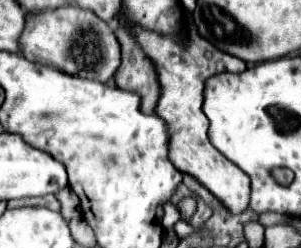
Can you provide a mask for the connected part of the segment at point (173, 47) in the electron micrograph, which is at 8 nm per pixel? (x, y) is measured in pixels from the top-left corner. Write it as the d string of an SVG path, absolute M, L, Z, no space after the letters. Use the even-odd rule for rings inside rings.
M189 16L189 38L185 46L181 46L173 36L159 36L155 32L147 32L141 28L133 28L137 42L141 48L151 56L155 62L155 68L159 72L159 84L161 84L161 98L157 102L155 112L167 122L169 126L169 160L177 166L179 172L185 172L193 176L201 186L205 186L225 208L229 214L243 214L249 208L249 176L241 172L233 162L229 162L207 138L207 128L209 120L205 118L201 104L203 104L203 90L205 82L213 74L223 74L223 72L235 72L239 74L241 70L247 68L247 64L241 58L235 58L227 52L217 50L211 42L201 38L195 30L195 24L191 22Z

